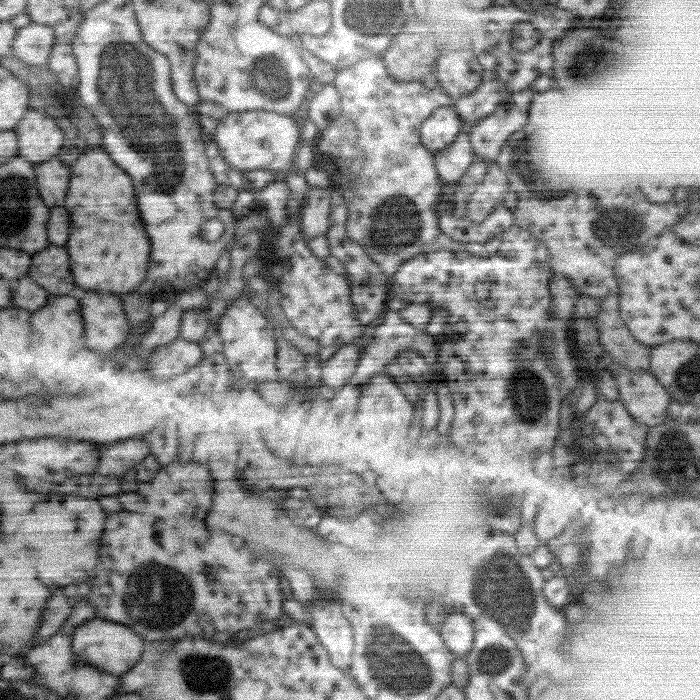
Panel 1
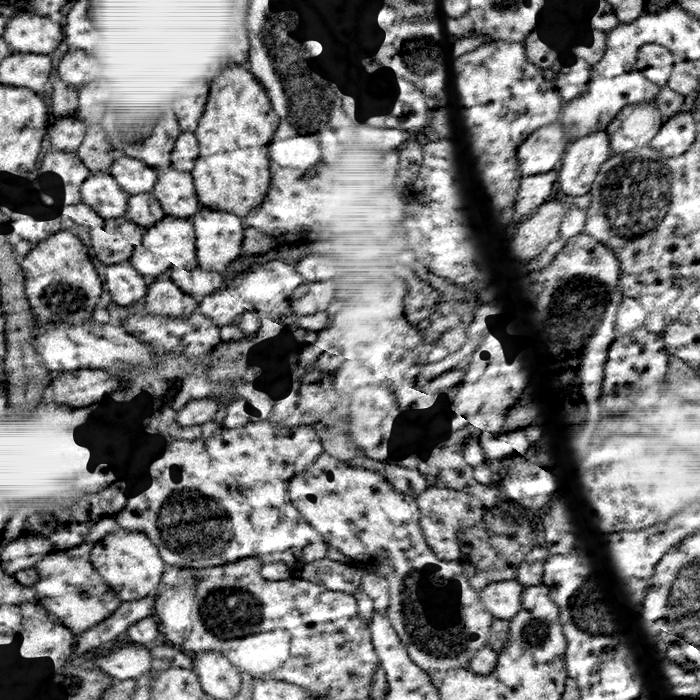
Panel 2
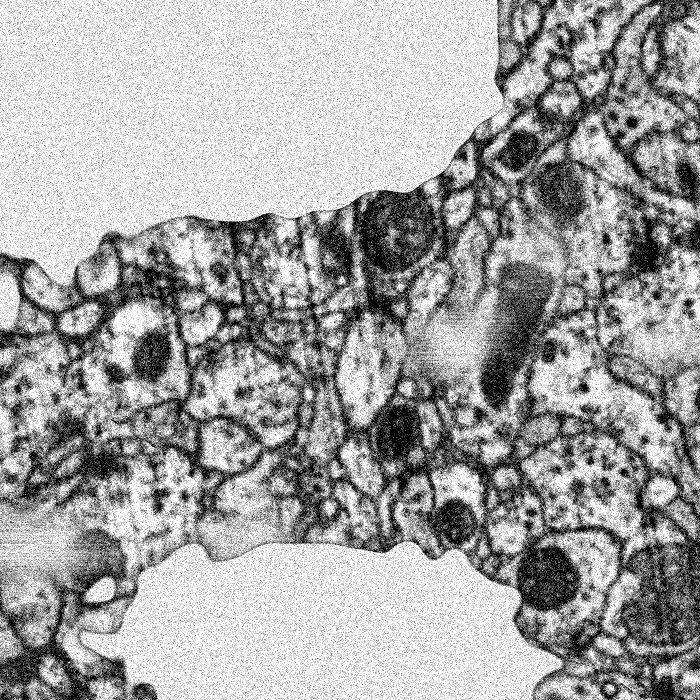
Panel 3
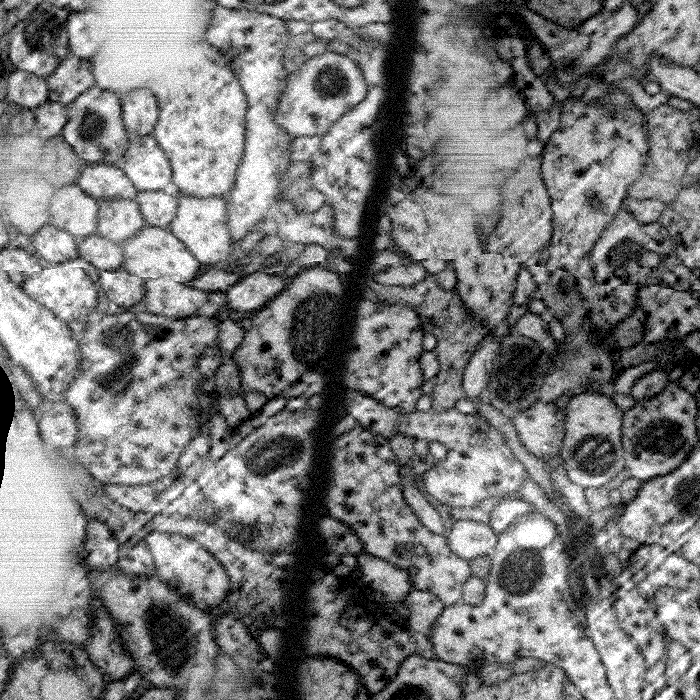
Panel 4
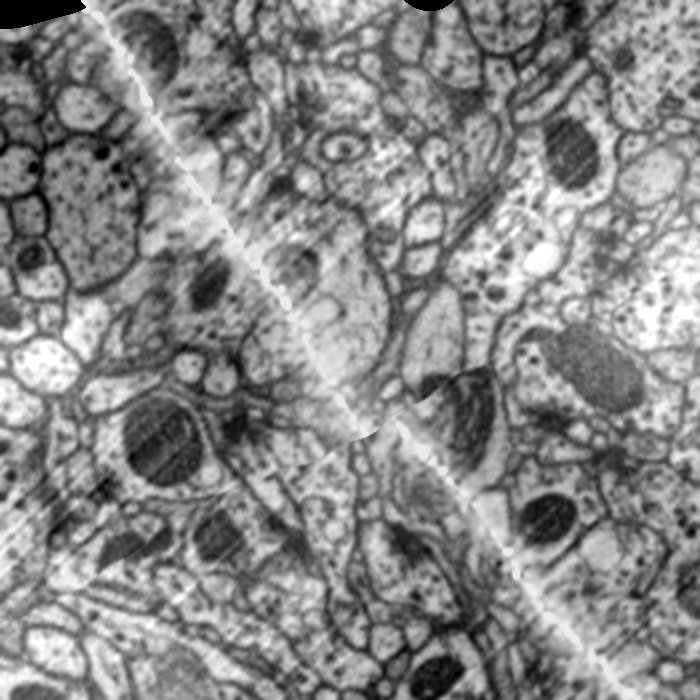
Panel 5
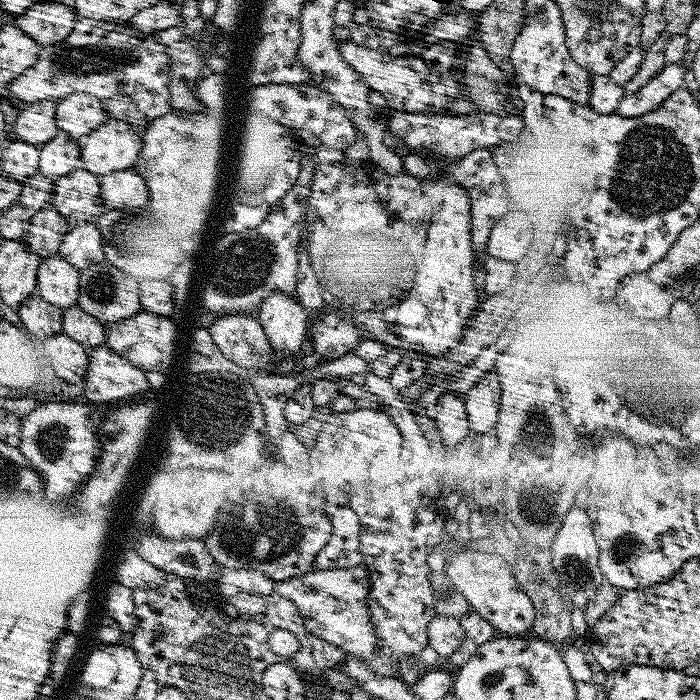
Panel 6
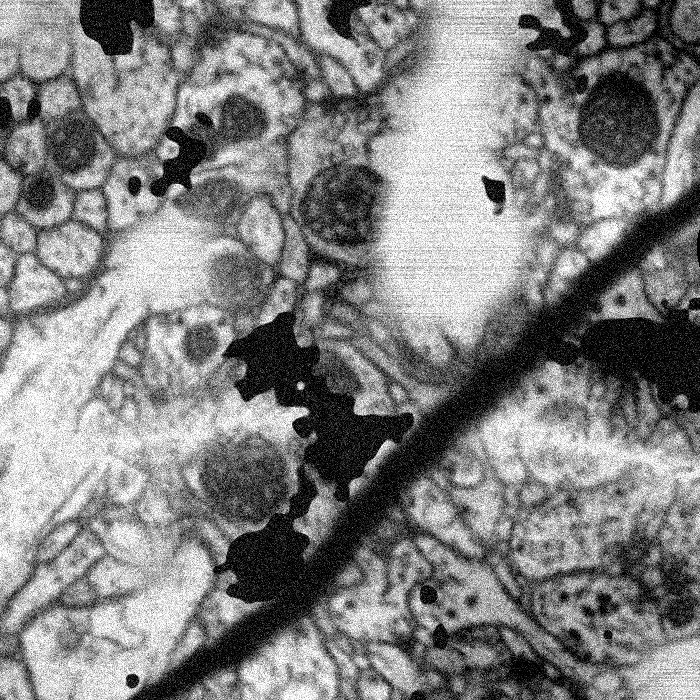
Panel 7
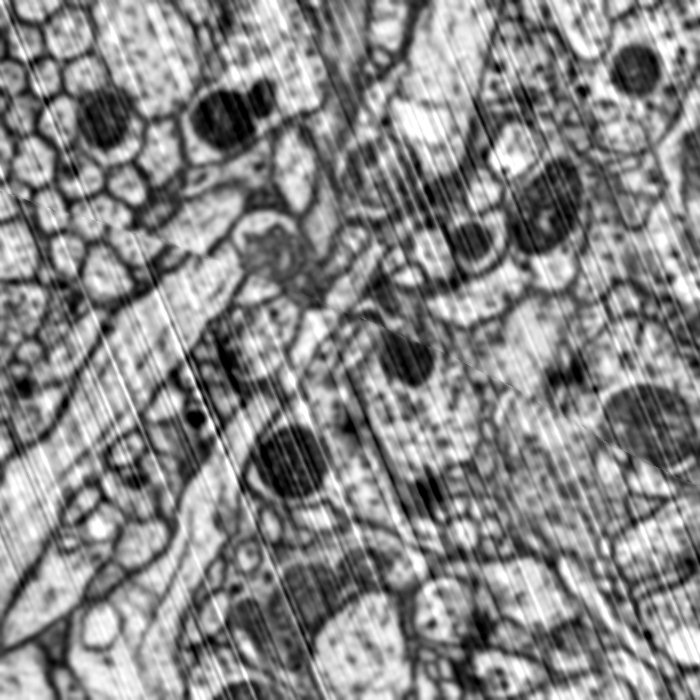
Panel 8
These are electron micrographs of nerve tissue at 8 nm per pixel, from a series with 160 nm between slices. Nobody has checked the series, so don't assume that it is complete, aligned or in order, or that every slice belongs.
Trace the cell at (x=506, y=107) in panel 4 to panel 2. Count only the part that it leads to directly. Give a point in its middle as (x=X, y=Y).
(x=543, y=151)

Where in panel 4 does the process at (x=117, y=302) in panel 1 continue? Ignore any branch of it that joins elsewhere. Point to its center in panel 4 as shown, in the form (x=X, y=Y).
(x=203, y=224)

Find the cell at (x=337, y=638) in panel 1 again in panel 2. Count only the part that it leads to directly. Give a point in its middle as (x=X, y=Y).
(x=410, y=695)

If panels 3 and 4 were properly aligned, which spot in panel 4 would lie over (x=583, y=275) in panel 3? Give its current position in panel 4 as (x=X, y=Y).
(x=650, y=187)

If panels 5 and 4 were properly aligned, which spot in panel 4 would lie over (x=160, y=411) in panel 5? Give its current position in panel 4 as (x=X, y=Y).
(x=320, y=302)

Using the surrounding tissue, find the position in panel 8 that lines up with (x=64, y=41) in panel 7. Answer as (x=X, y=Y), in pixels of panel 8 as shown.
(x=94, y=26)

